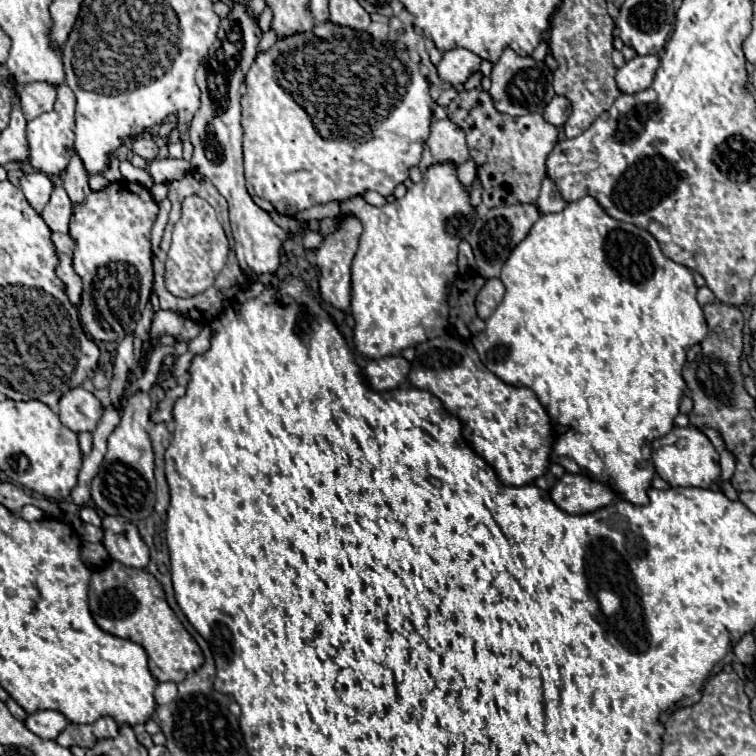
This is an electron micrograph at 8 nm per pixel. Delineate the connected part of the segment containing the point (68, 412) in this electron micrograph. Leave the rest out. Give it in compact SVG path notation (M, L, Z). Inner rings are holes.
M82 386L66 392L58 404L60 422L76 434L94 432L96 424L102 418L102 412L104 412L104 408L98 402L98 398L92 392L84 390Z

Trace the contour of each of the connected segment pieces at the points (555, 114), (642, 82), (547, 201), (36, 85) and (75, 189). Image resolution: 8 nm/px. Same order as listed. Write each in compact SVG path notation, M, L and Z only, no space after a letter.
M554 96L552 102L544 110L546 122L550 122L556 128L560 128L568 120L568 116L570 116L570 100L562 96Z
M636 56L616 72L616 86L622 94L636 94L646 90L658 70L658 56Z
M544 180L542 182L542 190L540 190L540 196L536 200L536 208L540 210L540 214L550 214L550 212L560 212L564 210L566 202L562 200L560 192L556 190L554 182L552 180Z
M32 82L18 90L20 108L24 110L26 120L32 120L44 112L50 112L56 102L56 90L46 82Z
M76 152L72 154L72 160L70 160L70 164L64 172L62 184L64 184L64 190L68 192L68 198L72 200L73 204L84 202L84 198L86 198L84 186L88 186L88 174L86 174L86 170L84 170L84 166L82 166Z

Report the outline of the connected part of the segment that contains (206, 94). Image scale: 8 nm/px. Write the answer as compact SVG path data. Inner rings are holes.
M236 4L222 20L218 30L218 44L212 46L208 60L198 66L196 84L202 92L200 108L190 124L190 142L194 146L192 168L212 180L218 192L230 204L230 224L236 240L236 256L242 272L256 280L262 274L272 274L280 266L280 248L286 232L272 222L272 218L254 204L244 186L242 168L242 126L240 126L240 98L244 96L244 76L256 58L256 48L262 38L258 24L248 16L244 4Z

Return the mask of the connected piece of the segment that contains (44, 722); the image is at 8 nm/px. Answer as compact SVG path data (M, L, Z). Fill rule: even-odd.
M38 710L34 714L28 714L24 724L36 736L44 740L54 740L66 728L68 720L58 710Z

